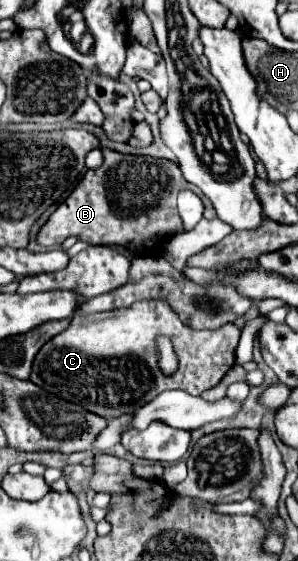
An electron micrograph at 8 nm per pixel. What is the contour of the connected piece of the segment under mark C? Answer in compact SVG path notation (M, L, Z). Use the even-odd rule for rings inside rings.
M163 300L135 302L129 308L113 310L111 316L93 314L93 318L103 318L97 322L87 322L87 318L77 316L39 350L29 380L107 420L135 412L171 388L199 396L217 386L235 364L235 348L241 336L241 328L235 324L225 324L217 330L193 330ZM157 336L167 336L179 358L179 366L171 376L159 370Z

